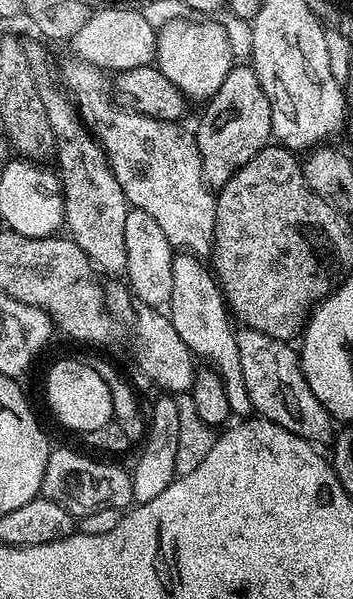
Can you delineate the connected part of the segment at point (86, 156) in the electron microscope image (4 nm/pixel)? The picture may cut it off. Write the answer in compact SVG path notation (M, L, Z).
M49 78L40 79L35 87L55 137L55 157L62 164L66 229L69 228L72 240L100 271L122 277L127 271L126 214L129 207L126 189L110 170L105 152L85 127L64 89Z

